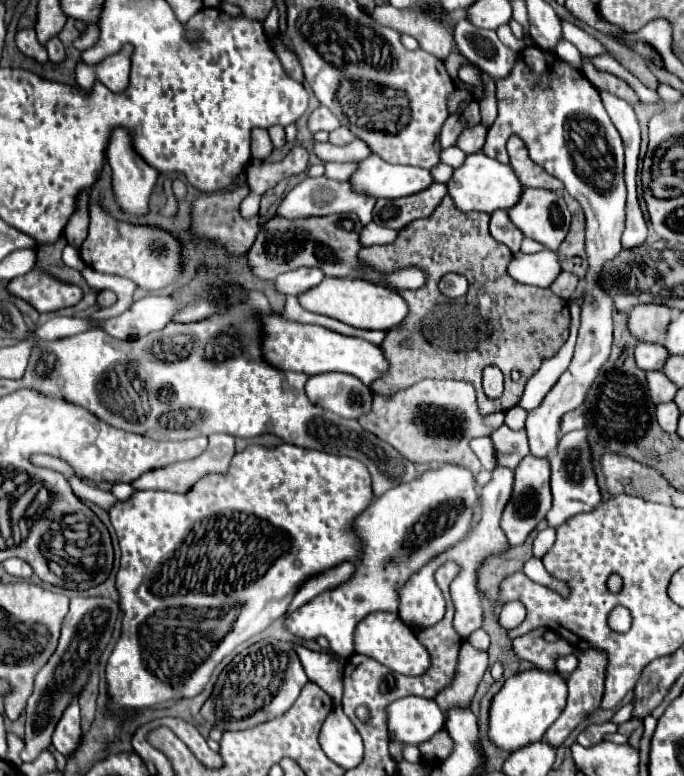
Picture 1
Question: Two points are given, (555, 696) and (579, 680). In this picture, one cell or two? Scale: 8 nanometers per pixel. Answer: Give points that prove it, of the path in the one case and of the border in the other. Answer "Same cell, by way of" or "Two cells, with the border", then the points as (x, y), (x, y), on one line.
Two cells, with the border (541, 741), (543, 734), (555, 723), (555, 720), (561, 716), (565, 709), (568, 696), (566, 679)

